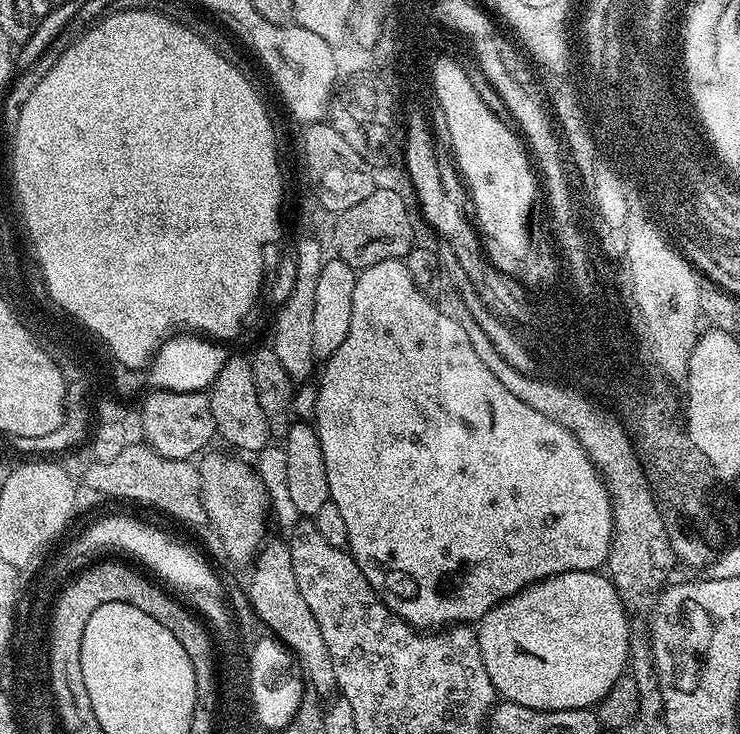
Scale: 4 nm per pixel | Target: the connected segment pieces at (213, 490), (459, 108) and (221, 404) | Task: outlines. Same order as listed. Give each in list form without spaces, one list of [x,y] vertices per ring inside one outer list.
[[[211,452],[201,455],[198,460],[204,515],[207,523],[216,527],[224,543],[224,552],[230,559],[251,561],[269,535],[268,492],[259,474],[250,465],[232,456],[223,456],[220,452]]]
[[[440,58],[440,67],[436,73],[436,92],[442,94],[444,111],[441,117],[450,122],[452,133],[446,136],[448,144],[455,144],[451,155],[459,154],[460,158],[454,162],[455,167],[464,175],[468,183],[468,192],[472,195],[472,204],[476,207],[475,223],[480,223],[479,231],[489,236],[506,255],[518,258],[524,253],[524,216],[526,215],[526,201],[532,200],[532,176],[526,175],[526,165],[523,155],[518,150],[521,141],[512,138],[511,134],[504,132],[500,124],[496,124],[496,116],[488,109],[486,101],[480,97],[478,89],[472,85],[468,72],[460,64],[455,64],[450,58]]]
[[[229,355],[221,372],[211,384],[208,392],[210,410],[214,410],[214,426],[217,437],[244,452],[260,452],[268,444],[270,433],[266,414],[258,402],[258,390],[254,390],[254,370],[251,359],[246,355]]]

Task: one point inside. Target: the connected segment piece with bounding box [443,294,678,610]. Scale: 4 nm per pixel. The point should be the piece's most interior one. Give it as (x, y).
(639, 562)

